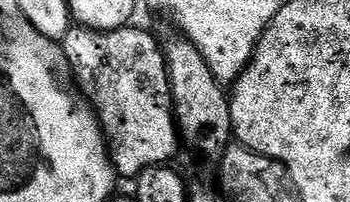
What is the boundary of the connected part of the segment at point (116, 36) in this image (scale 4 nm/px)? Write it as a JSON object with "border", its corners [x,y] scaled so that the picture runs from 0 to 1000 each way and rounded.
{"border":[[[217,124],[200,149],[174,213],[180,267],[191,282],[191,322],[197,361],[209,391],[211,421],[229,465],[260,515],[260,540],[271,550],[271,574],[283,594],[283,624],[294,644],[294,673],[306,688],[306,738],[317,772],[317,812],[329,832],[331,866],[351,861],[371,891],[394,886],[397,856],[423,842],[440,822],[480,817],[491,792],[489,777],[511,743],[511,698],[517,668],[511,653],[511,614],[503,599],[500,500],[489,470],[489,376],[477,351],[477,287],[466,272],[466,233],[457,193],[443,193],[420,149],[386,149],[383,124],[351,129],[343,149],[260,149],[249,129]]]}

